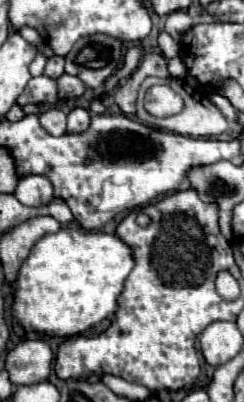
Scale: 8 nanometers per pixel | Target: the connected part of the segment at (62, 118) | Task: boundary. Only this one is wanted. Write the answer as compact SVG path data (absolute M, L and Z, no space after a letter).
M51 107L40 114L40 124L52 136L62 136L66 133L67 115L60 108Z

